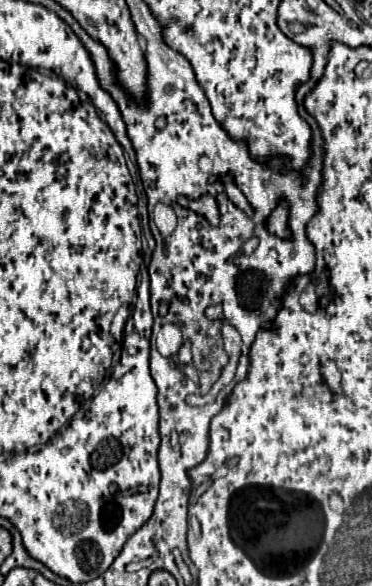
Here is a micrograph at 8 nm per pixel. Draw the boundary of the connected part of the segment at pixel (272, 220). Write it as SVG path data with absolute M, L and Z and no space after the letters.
M281 198L281 200L277 202L275 210L273 210L273 212L269 214L269 218L265 220L265 228L267 228L271 234L275 234L275 236L279 236L279 238L285 238L285 240L293 240L293 232L291 232L291 228L289 228L289 210L291 210L289 202L287 202L285 198Z

